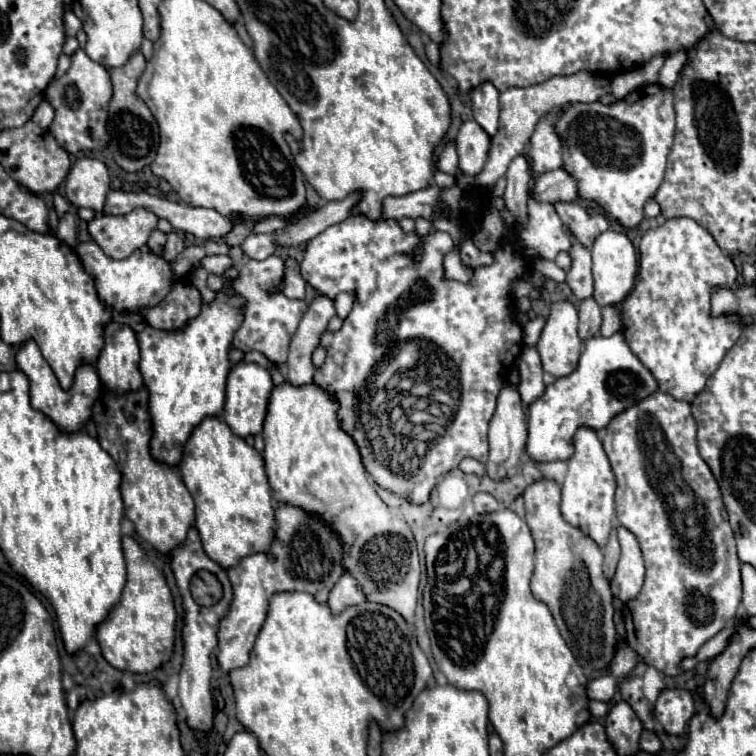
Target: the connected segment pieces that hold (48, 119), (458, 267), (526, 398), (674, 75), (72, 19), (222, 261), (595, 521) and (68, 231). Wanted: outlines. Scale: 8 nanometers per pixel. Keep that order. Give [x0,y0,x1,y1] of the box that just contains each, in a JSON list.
[[32,100,55,129],[444,245,472,283],[518,347,544,407],[658,51,688,89],[64,11,82,37],[202,255,232,273],[562,427,616,549],[56,212,76,249]]

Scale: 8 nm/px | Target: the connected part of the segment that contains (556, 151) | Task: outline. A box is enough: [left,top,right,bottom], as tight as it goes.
[528,117,562,175]

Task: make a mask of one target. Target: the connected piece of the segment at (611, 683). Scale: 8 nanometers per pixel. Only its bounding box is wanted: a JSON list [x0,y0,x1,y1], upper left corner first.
[588,675,616,701]

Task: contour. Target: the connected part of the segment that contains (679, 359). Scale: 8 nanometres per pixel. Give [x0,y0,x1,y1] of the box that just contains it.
[622,217,742,403]

